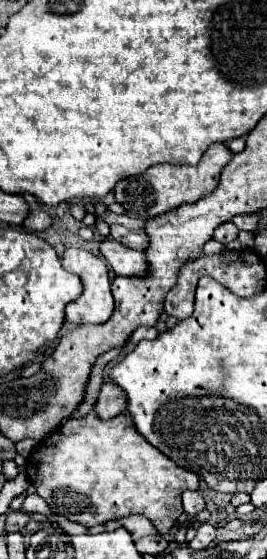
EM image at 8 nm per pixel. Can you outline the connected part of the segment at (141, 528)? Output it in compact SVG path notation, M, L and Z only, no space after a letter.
M131 515L123 519L109 521L104 524L104 527L106 531L114 531L117 528L124 527L132 535L134 541L158 533L151 521L142 515Z

